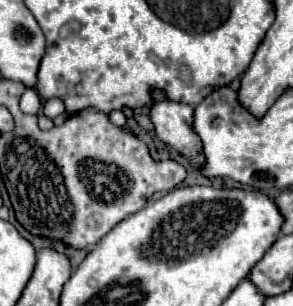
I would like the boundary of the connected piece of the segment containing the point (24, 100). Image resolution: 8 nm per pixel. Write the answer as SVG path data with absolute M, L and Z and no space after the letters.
M27 89L21 97L21 111L23 113L31 113L31 115L37 115L41 111L43 103L39 99L39 95L35 93L35 89Z

